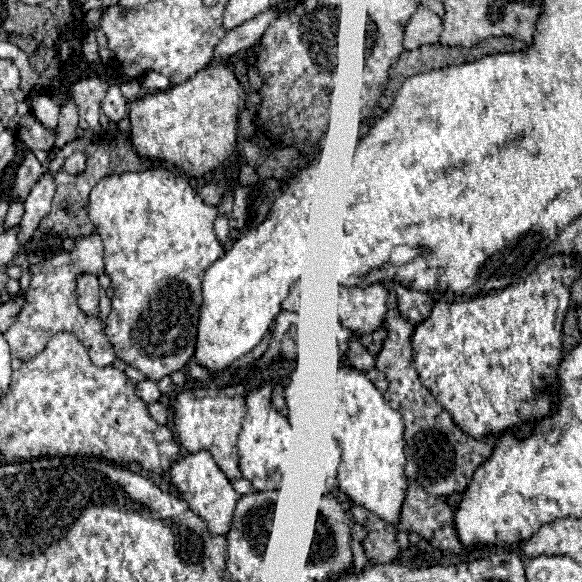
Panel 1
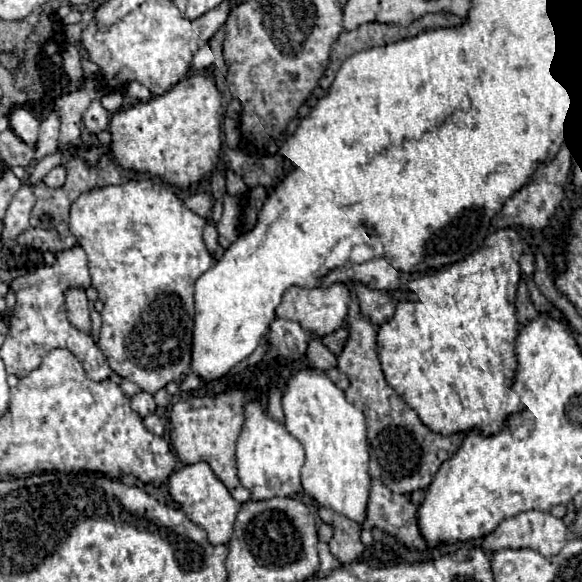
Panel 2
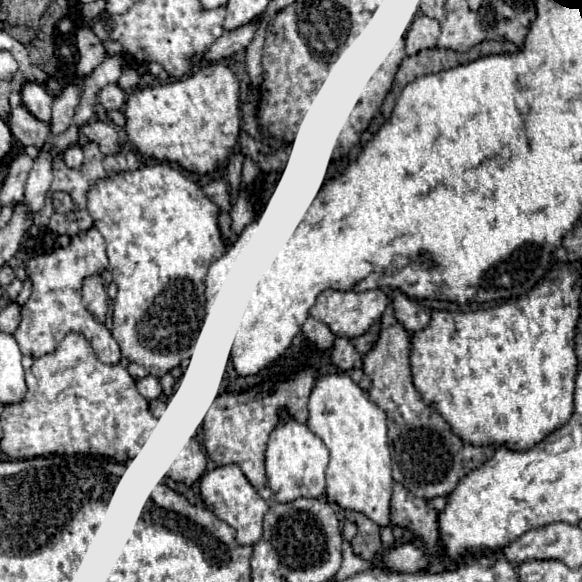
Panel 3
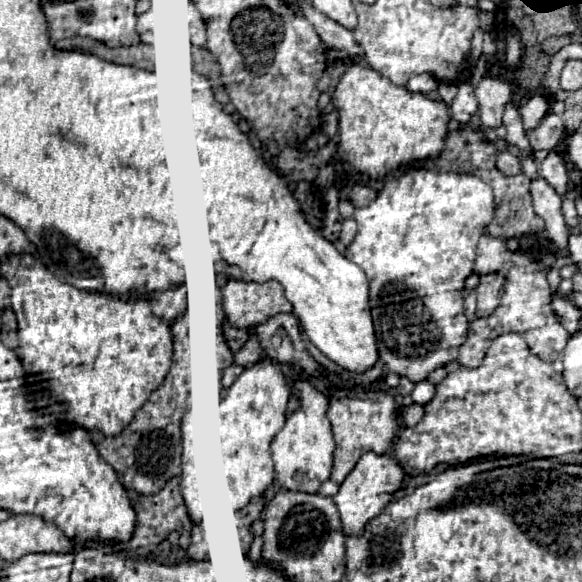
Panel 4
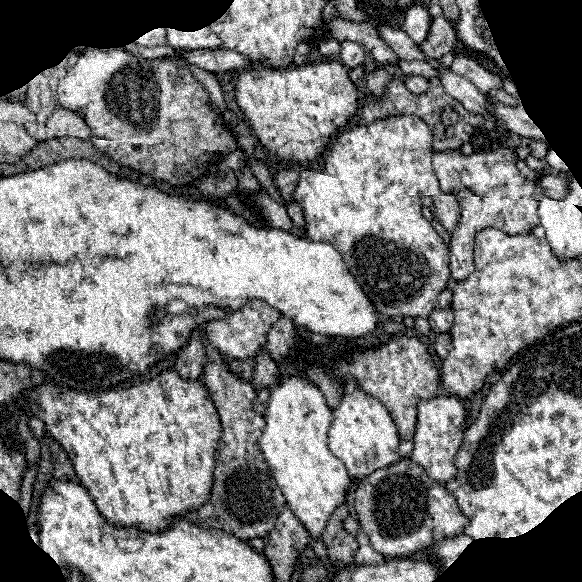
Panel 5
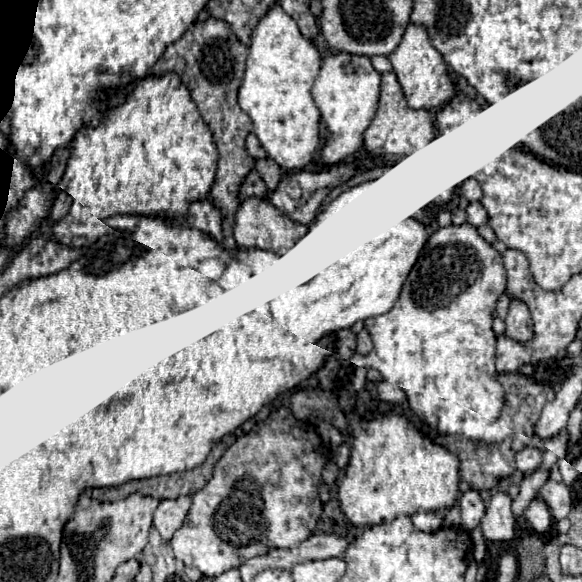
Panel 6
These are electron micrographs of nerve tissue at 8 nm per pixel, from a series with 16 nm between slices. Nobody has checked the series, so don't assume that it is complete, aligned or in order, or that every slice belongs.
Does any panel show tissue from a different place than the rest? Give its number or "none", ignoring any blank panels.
none

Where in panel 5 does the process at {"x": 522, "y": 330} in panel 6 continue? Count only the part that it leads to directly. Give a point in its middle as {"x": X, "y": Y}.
{"x": 446, "y": 210}

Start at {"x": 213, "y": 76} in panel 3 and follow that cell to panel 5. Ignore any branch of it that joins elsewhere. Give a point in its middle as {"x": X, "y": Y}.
{"x": 294, "y": 113}

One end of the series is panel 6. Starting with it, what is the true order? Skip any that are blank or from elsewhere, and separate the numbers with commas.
6, 4, 1, 2, 5, 3

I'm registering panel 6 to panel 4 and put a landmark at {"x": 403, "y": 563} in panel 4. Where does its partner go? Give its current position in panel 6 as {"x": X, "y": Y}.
{"x": 472, "y": 8}

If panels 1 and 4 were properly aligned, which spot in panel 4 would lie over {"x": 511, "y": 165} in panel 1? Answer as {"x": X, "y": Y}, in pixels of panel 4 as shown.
{"x": 72, "y": 164}

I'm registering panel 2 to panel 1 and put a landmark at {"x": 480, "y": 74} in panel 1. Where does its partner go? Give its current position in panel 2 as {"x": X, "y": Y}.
{"x": 417, "y": 51}

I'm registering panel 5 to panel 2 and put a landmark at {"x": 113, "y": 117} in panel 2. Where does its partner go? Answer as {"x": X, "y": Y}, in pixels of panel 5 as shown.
{"x": 337, "y": 63}

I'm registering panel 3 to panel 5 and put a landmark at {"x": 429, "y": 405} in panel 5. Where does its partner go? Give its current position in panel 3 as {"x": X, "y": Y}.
{"x": 229, "y": 470}

